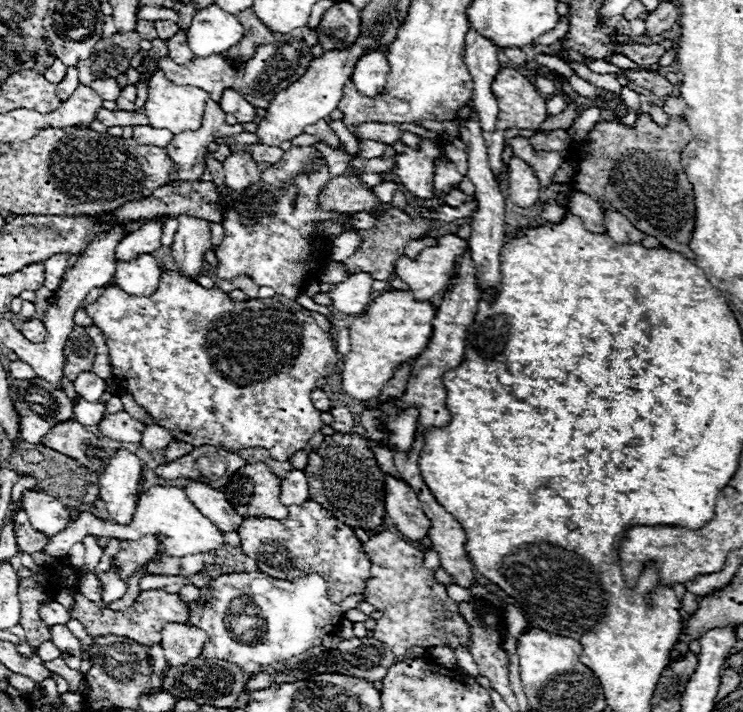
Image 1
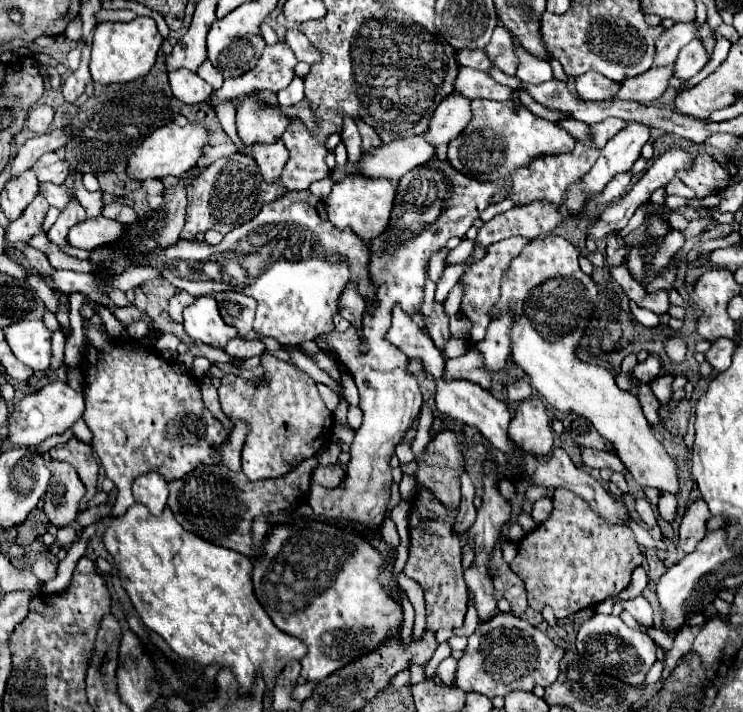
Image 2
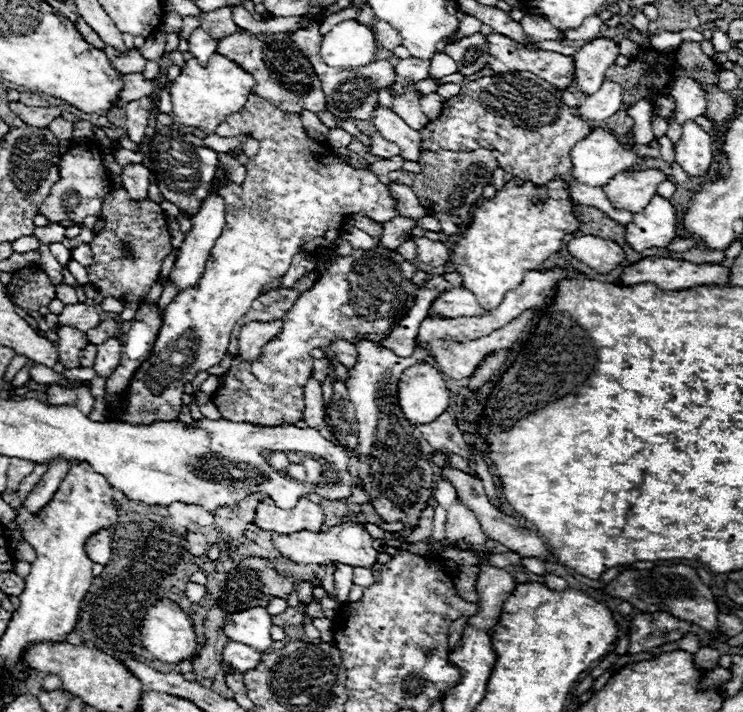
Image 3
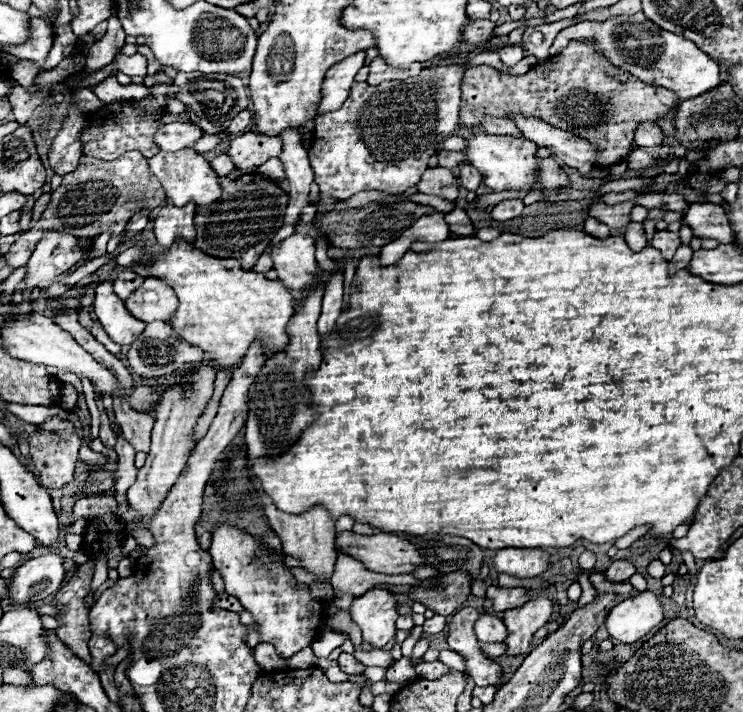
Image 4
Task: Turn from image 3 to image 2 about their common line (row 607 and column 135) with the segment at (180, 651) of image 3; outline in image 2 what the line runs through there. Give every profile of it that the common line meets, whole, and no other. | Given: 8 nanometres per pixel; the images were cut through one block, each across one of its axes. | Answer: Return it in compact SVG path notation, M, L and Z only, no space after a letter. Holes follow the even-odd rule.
M168 122L154 130L128 158L128 174L134 180L146 180L146 178L164 178L164 176L184 176L192 172L198 164L198 160L204 154L204 146L210 140L210 130L204 124L196 122Z

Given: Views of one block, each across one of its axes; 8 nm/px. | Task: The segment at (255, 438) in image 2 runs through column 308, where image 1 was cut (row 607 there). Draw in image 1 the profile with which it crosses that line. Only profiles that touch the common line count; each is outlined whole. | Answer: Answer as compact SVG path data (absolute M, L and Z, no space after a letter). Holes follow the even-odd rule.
M380 532L364 542L372 560L370 580L366 582L366 602L376 606L384 616L374 628L374 638L382 640L396 656L402 656L410 646L448 646L470 644L470 630L458 612L458 604L446 596L444 584L438 584L432 570L424 566L424 552L400 540L392 532Z

